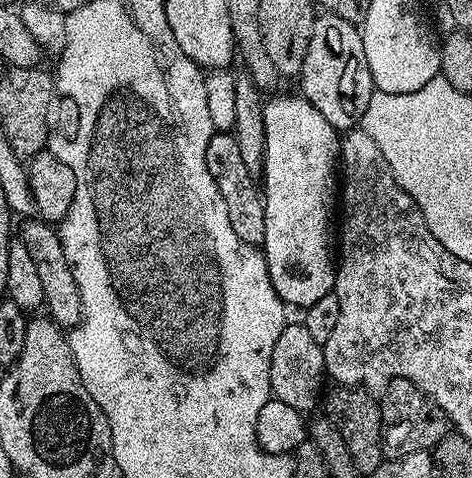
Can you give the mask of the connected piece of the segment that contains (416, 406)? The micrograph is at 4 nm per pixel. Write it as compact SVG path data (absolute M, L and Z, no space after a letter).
M394 377L383 389L378 402L383 424L383 447L388 454L402 455L422 449L434 450L435 445L452 432L453 426L446 411L409 379Z

